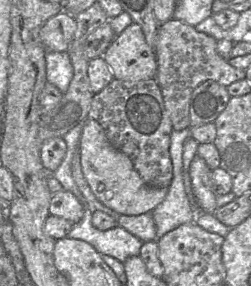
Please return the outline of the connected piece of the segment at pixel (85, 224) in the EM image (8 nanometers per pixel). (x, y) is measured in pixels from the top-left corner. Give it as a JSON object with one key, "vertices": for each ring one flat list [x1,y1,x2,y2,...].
{"vertices":[[85,209,81,220,73,224,66,237,86,241,101,255,112,256,122,263,140,254,143,243,140,239,119,225,105,231,95,228,92,225,92,213]]}

